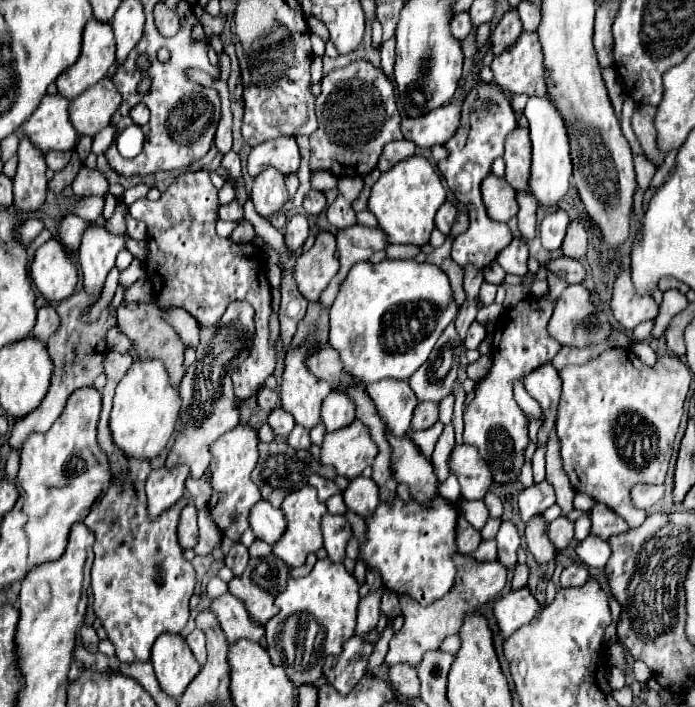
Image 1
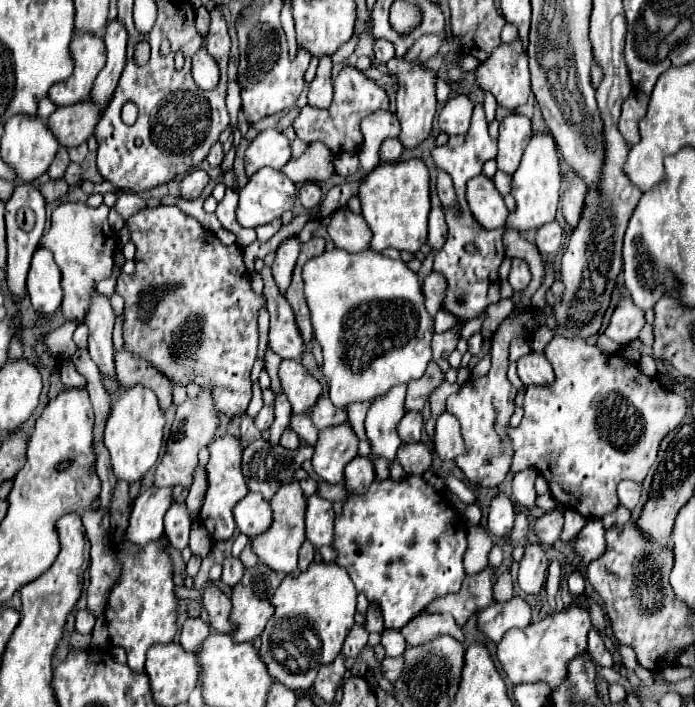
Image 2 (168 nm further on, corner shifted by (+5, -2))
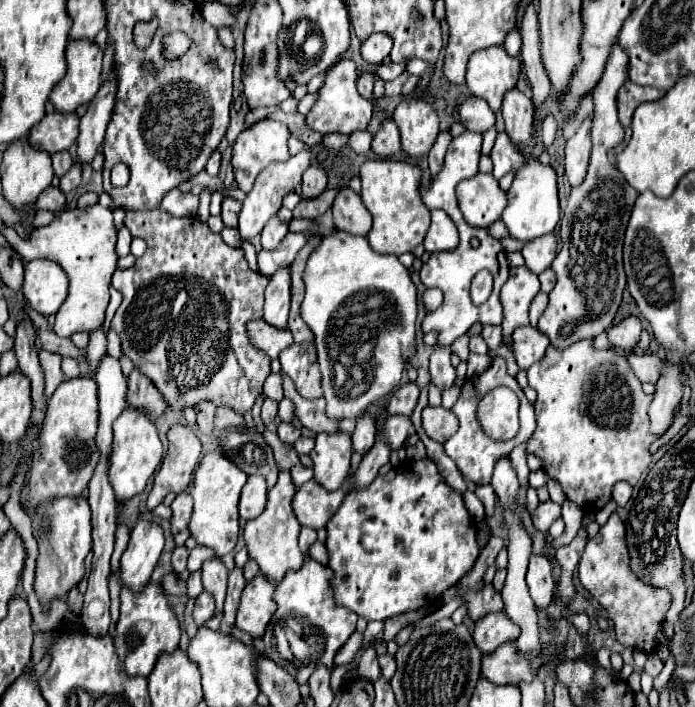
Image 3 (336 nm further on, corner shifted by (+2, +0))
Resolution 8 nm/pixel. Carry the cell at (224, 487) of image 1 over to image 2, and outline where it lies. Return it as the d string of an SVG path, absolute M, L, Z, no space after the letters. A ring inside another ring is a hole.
M219 436L209 444L209 464L207 464L207 494L203 508L199 510L201 524L207 528L213 540L229 540L235 532L235 520L233 520L233 508L239 500L243 500L249 494L247 482L241 472L241 456L243 456L243 446L241 440L235 436Z

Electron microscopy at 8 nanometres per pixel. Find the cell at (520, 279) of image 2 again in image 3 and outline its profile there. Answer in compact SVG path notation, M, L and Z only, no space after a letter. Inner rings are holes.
M526 266L510 268L510 276L500 290L500 302L504 308L504 338L506 344L512 344L512 330L516 326L528 324L528 306L532 298L540 292L540 280L536 274L528 272Z

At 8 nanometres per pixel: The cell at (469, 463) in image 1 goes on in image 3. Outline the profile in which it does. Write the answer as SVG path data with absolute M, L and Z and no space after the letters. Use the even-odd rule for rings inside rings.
M426 406L422 410L424 432L440 444L444 444L456 432L456 426L458 426L456 416L442 406Z

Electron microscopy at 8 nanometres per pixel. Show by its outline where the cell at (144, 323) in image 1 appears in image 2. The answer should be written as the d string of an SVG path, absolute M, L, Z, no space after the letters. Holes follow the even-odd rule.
M129 350L115 352L115 374L119 376L119 380L125 388L139 384L139 382L145 384L147 388L153 388L163 410L167 410L173 404L171 382L165 378L165 374L161 370L157 370L151 362L135 356L133 352L129 352Z

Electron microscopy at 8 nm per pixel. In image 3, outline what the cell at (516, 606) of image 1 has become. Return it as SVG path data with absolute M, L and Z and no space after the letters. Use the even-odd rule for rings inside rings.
M496 612L496 614L486 614L480 622L476 622L472 636L476 646L484 654L492 654L504 642L516 640L520 636L520 628L512 620L504 618L504 612Z

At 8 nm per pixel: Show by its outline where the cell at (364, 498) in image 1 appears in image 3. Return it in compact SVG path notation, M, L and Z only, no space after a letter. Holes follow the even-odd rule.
M366 414L356 424L356 430L352 434L352 444L354 444L356 452L364 454L372 448L374 442L376 442L376 418Z

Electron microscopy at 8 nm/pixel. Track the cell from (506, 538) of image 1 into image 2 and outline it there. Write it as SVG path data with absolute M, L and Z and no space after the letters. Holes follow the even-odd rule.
M497 496L491 502L489 510L489 532L499 538L509 538L515 522L513 502L507 496Z

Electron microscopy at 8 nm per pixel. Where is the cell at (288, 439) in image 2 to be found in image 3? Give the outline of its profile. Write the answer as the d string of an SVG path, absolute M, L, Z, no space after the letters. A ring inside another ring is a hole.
M280 422L276 432L278 432L278 436L280 436L280 440L284 444L294 444L300 438L300 428L294 426L294 424L290 424L290 422Z

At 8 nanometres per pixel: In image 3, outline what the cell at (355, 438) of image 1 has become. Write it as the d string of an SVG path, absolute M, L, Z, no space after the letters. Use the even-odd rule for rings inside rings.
M318 434L316 446L310 452L314 464L314 480L326 490L338 490L350 472L350 454L350 434Z

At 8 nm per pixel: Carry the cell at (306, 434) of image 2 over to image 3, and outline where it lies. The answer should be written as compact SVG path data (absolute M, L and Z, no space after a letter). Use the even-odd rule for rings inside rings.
M284 398L280 404L278 404L278 416L282 418L282 422L290 422L294 418L294 406L292 406L292 400Z

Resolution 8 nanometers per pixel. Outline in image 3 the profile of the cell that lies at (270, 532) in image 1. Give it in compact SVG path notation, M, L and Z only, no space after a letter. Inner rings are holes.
M252 474L248 476L248 482L242 488L242 496L240 496L240 516L244 520L252 520L256 516L262 514L266 500L268 500L268 488L266 488L266 480L260 474Z

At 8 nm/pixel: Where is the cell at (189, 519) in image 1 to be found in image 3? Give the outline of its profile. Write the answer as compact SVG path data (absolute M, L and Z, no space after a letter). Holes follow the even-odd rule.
M182 492L176 496L176 500L170 504L172 508L172 536L176 546L184 546L184 542L190 538L188 532L188 522L190 522L190 512L192 512L192 496L188 492Z

